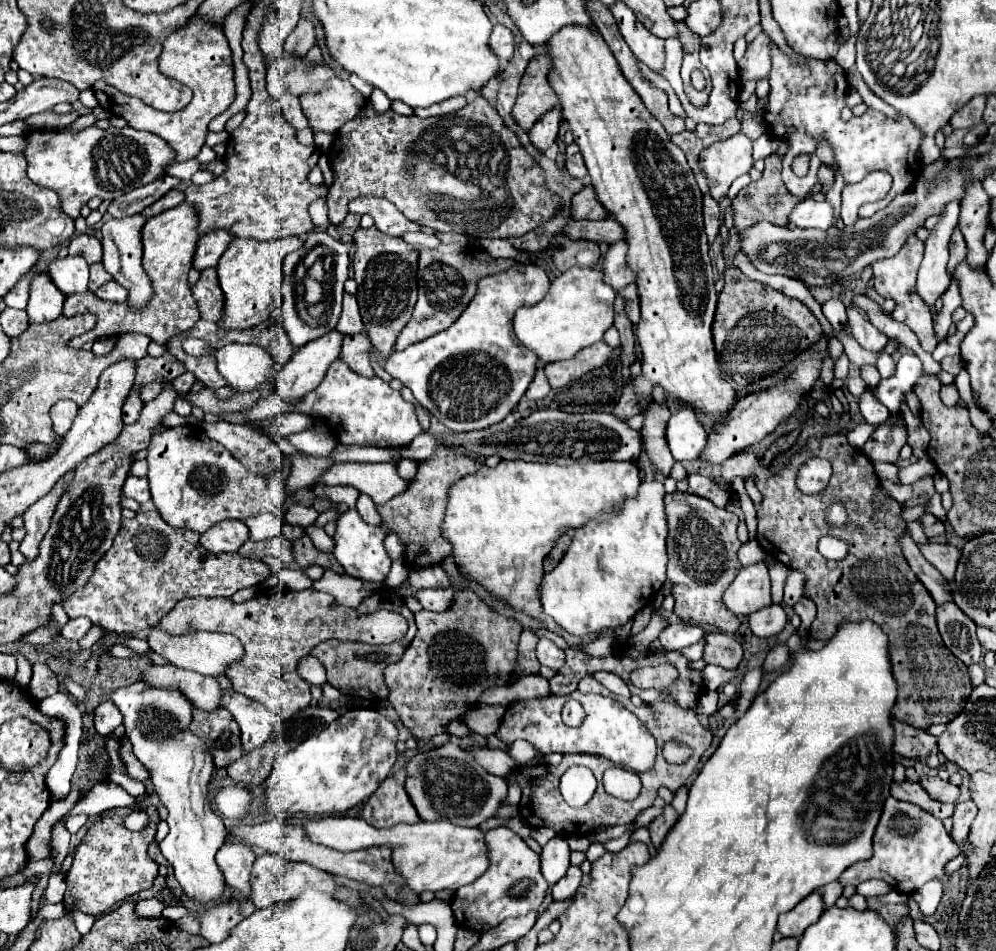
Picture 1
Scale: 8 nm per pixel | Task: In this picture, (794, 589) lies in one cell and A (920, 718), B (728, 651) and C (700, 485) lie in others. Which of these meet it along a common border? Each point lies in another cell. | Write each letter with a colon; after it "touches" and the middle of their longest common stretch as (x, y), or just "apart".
A: touches (805, 577)
B: apart
C: apart

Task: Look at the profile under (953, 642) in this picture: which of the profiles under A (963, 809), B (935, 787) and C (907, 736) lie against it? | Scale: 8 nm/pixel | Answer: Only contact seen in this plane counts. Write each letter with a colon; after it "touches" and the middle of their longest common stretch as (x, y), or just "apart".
A: apart
B: apart
C: apart

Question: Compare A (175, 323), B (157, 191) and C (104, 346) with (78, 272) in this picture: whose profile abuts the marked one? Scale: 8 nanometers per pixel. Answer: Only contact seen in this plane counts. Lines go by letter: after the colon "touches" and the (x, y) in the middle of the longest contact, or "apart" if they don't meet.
A: touches (76, 292)
B: apart
C: apart

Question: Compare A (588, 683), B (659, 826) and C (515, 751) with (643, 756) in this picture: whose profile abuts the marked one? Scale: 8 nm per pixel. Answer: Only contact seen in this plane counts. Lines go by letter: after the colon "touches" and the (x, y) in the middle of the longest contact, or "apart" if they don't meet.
A: touches (591, 693)
B: apart
C: touches (528, 744)

